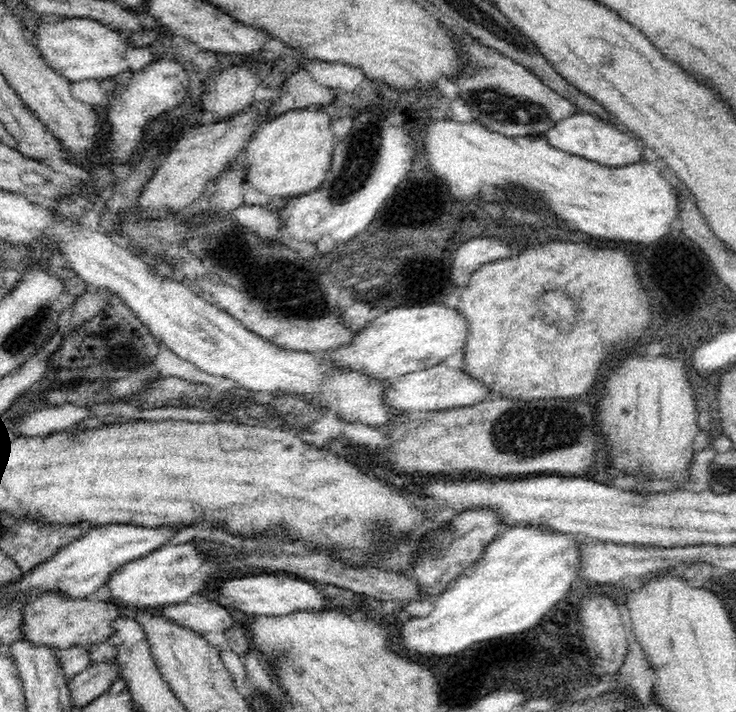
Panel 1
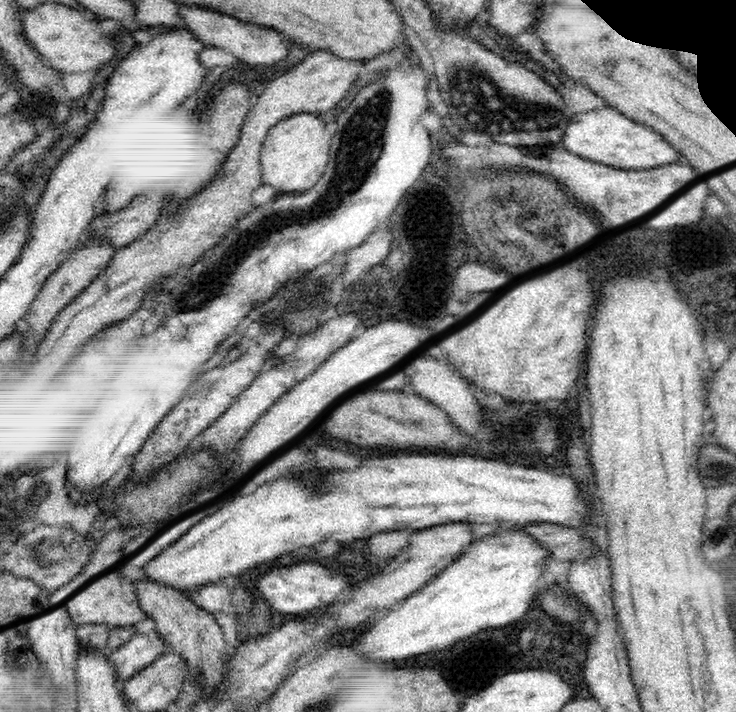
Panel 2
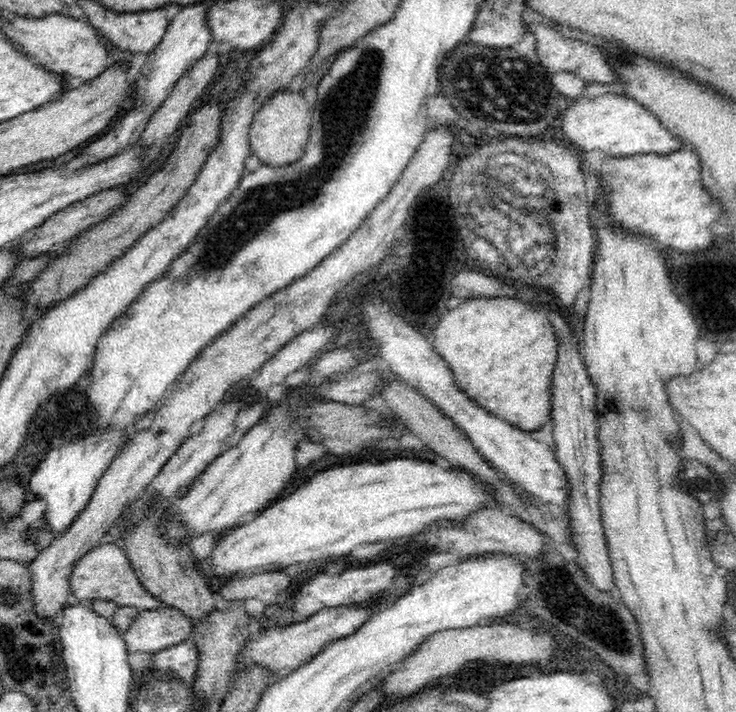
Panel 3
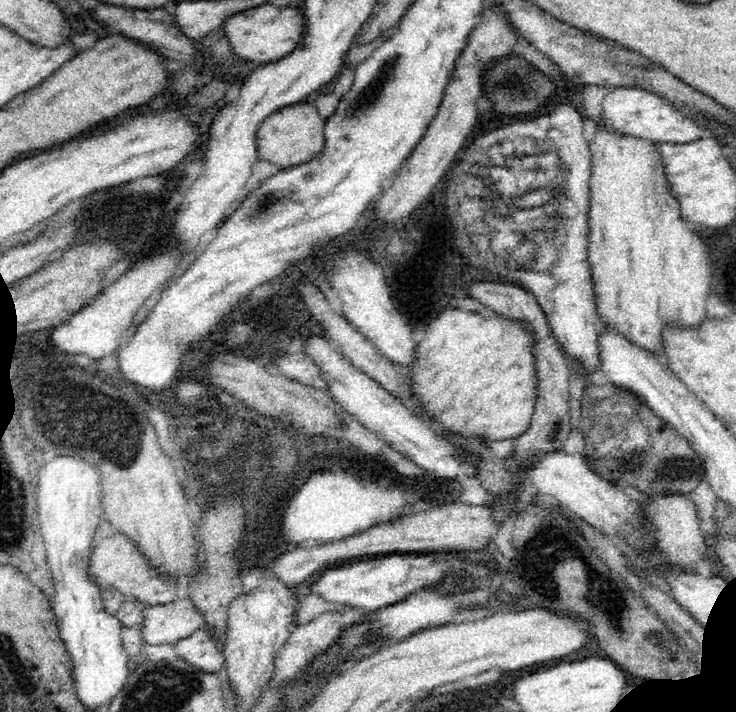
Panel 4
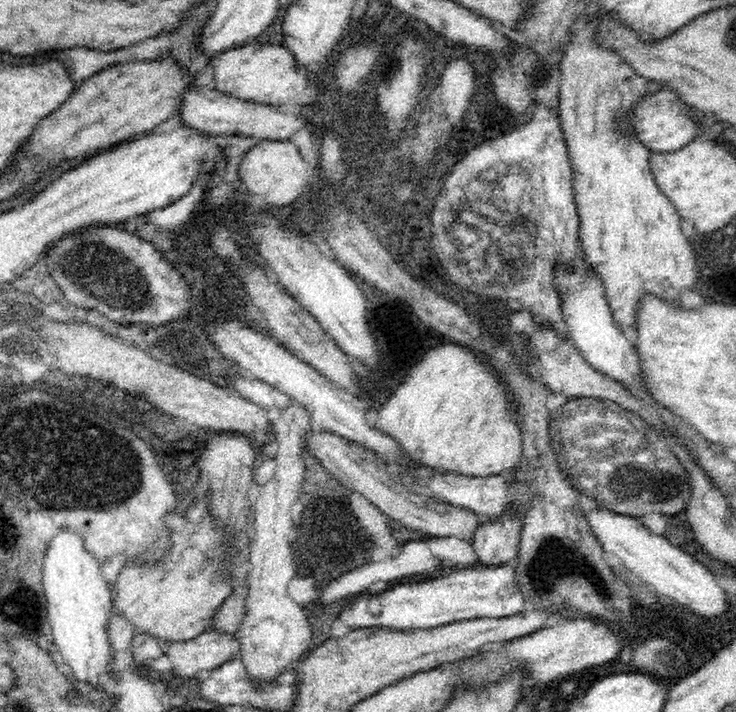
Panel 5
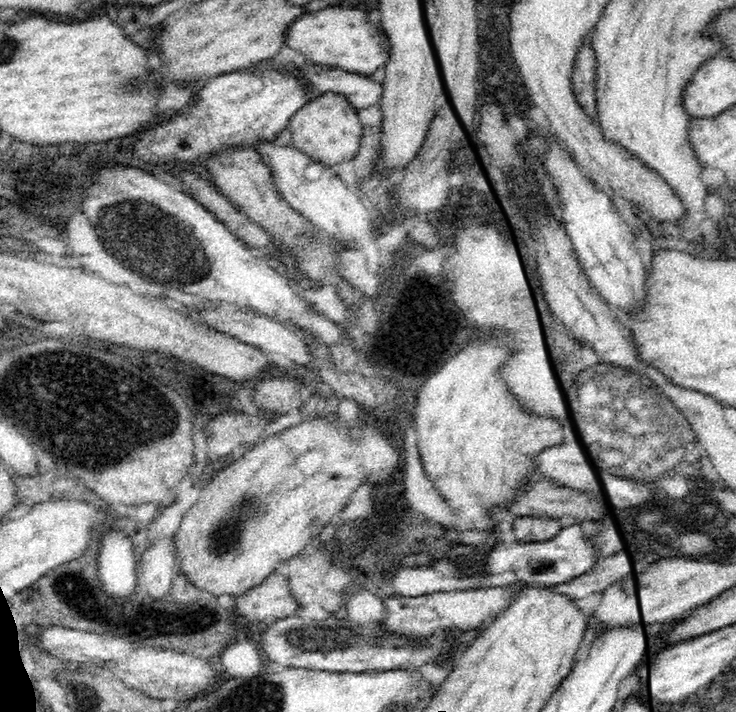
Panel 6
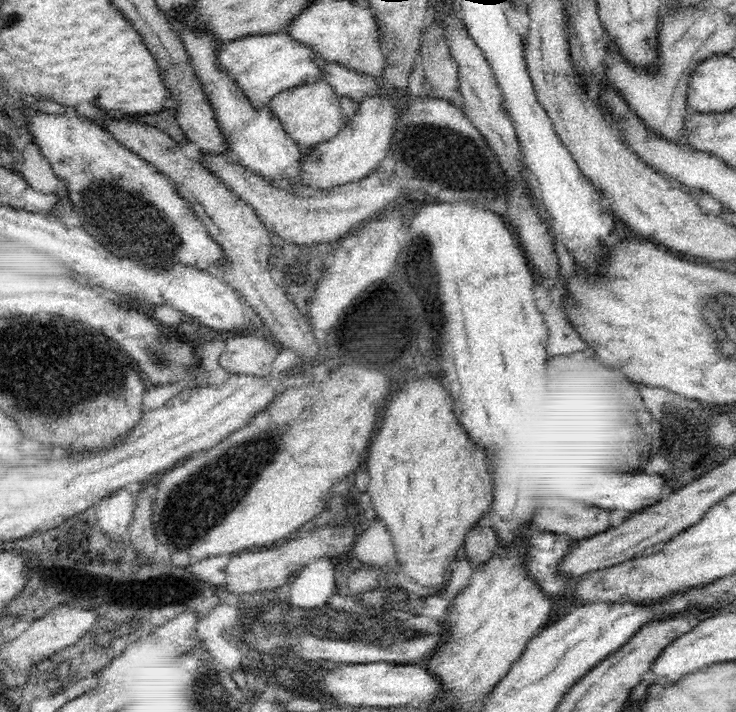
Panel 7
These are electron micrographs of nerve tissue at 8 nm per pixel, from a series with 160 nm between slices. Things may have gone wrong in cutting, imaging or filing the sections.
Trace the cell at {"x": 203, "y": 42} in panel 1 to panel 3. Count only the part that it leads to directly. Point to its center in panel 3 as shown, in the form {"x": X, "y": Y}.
{"x": 250, "y": 22}

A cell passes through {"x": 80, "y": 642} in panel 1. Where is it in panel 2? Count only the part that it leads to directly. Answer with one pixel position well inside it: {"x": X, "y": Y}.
{"x": 92, "y": 595}

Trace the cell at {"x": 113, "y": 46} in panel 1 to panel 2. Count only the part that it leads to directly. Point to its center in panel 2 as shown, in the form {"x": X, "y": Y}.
{"x": 70, "y": 41}

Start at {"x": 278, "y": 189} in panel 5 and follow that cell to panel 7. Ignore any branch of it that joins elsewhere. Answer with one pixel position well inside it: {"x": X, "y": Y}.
{"x": 312, "y": 113}

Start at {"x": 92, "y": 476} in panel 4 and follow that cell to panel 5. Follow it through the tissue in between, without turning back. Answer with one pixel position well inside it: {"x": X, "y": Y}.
{"x": 79, "y": 603}

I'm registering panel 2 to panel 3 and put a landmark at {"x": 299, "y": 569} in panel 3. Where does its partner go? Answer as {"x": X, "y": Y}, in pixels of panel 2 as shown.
{"x": 289, "y": 552}

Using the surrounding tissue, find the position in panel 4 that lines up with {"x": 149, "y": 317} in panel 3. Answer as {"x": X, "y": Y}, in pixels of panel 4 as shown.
{"x": 159, "y": 321}

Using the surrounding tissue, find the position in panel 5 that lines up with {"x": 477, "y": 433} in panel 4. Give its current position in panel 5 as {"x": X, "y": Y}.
{"x": 473, "y": 462}

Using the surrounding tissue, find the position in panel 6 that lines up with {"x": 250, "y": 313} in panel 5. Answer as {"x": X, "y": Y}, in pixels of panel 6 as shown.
{"x": 295, "y": 282}

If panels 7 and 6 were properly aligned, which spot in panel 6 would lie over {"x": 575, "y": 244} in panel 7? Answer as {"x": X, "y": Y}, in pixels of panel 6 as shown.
{"x": 589, "y": 242}

